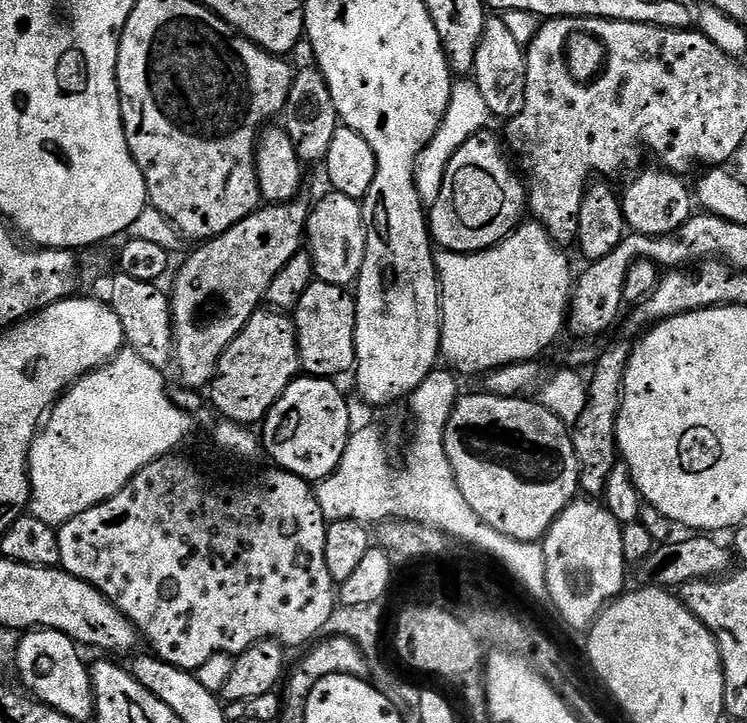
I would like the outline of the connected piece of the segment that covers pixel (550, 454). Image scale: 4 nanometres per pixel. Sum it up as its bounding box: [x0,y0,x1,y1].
[444,395,580,542]

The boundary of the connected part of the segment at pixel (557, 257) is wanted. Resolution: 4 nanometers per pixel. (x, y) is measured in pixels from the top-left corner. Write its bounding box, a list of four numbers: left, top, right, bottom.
[435,222,574,374]

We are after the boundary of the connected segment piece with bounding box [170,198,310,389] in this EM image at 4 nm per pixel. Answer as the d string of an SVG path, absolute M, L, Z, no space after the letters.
M297 198L288 204L262 206L221 236L201 243L197 247L200 249L181 266L176 285L170 288L170 299L174 364L177 369L180 367L180 380L186 387L207 389L211 385L224 351L234 342L234 338L238 338L238 334L242 334L252 316L261 311L271 283L288 262L301 255L306 244L309 211L310 204L304 198Z

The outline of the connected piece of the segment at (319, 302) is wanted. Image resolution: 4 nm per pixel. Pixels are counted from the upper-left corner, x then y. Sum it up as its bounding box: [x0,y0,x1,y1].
[294,279,356,378]

